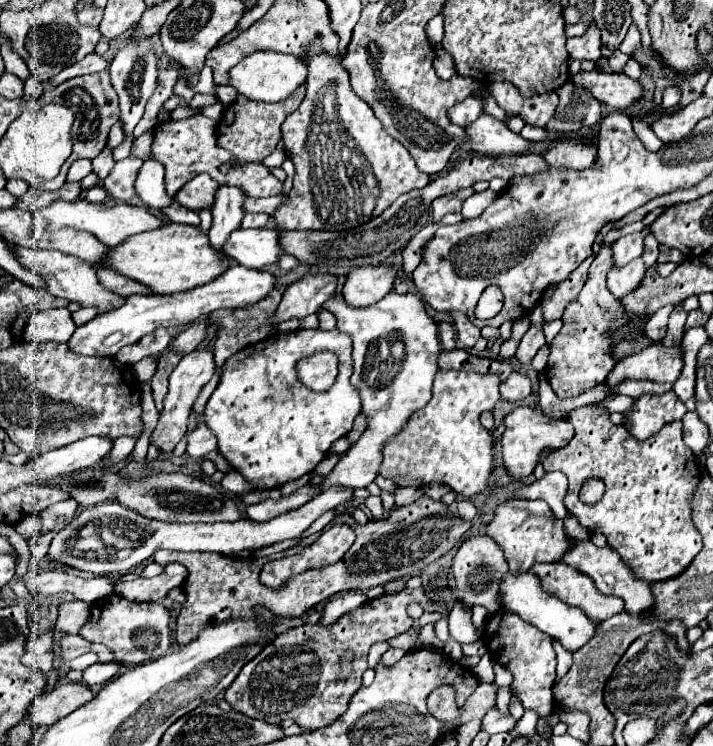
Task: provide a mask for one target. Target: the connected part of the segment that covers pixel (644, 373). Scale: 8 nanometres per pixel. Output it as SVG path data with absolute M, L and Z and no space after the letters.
M653 343L643 351L629 355L613 367L605 385L609 389L619 387L629 379L647 379L655 383L673 383L677 381L683 369L683 353L681 349L667 349L663 343Z

